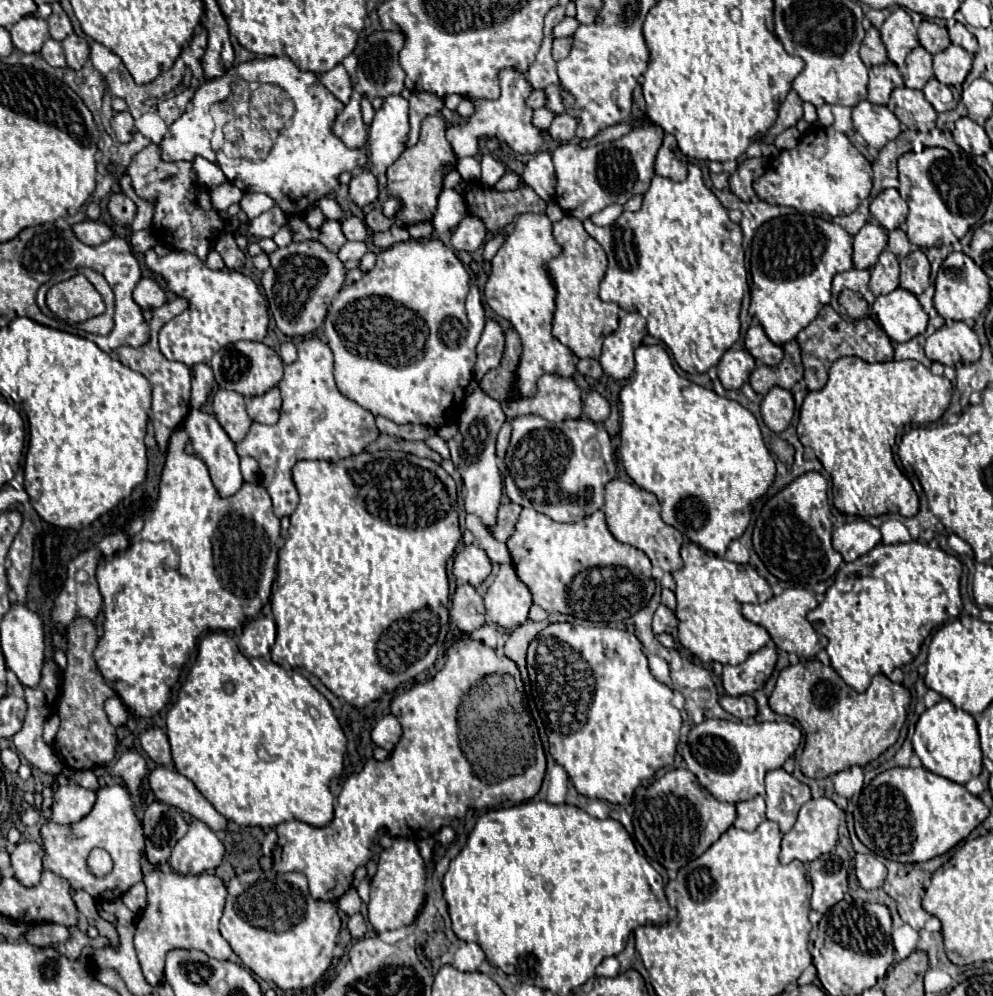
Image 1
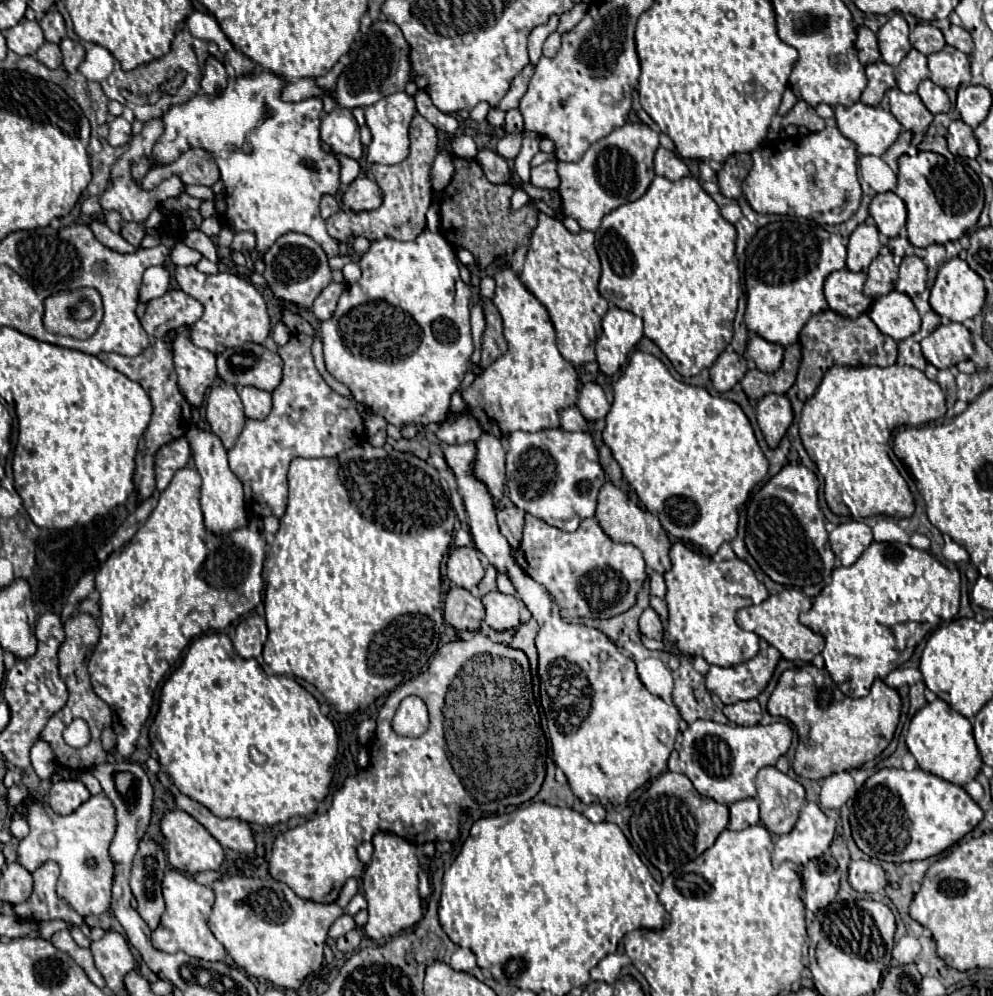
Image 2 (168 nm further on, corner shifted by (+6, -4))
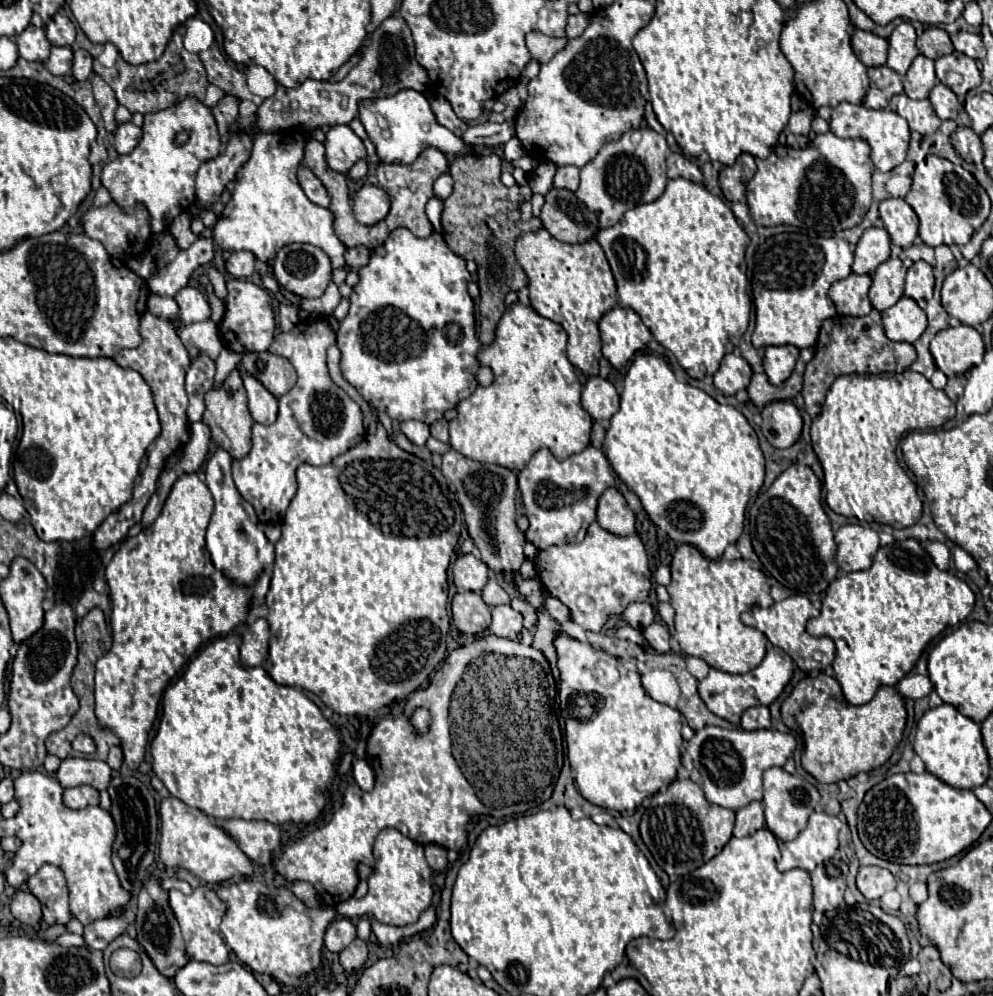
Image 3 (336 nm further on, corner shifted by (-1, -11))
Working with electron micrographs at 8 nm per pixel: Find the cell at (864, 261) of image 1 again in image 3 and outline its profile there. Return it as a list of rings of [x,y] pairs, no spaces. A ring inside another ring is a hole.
[[[881,227],[867,229],[857,241],[854,251],[853,273],[873,275],[875,269],[889,257],[889,233]]]

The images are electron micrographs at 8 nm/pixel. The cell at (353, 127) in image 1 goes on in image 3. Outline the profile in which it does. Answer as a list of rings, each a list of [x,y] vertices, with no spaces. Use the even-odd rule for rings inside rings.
[[[335,125],[327,131],[325,139],[325,159],[331,169],[347,173],[349,167],[367,157],[363,141],[355,135],[355,131],[349,125]]]

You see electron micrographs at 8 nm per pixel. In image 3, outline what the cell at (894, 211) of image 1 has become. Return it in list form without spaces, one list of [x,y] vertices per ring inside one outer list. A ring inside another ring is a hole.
[[[885,199],[879,205],[881,221],[891,237],[891,241],[903,249],[913,245],[917,237],[917,215],[903,199]]]

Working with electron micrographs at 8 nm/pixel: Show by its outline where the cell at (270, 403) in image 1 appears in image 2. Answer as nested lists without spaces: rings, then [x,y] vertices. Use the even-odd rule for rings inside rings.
[[[242,386],[238,390],[244,404],[244,414],[254,420],[264,420],[272,410],[272,394],[254,386]]]

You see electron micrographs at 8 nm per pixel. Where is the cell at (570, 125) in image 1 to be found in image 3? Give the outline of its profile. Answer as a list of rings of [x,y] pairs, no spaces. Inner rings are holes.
[[[543,161],[535,171],[531,171],[529,173],[529,185],[531,185],[533,193],[543,193],[545,195],[551,189],[555,171],[557,171],[557,165],[549,163],[549,161]]]

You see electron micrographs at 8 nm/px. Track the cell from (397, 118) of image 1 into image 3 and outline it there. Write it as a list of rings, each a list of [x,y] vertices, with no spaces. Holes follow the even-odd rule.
[[[411,89],[399,91],[389,99],[363,101],[359,105],[359,119],[365,125],[369,139],[373,141],[377,155],[383,163],[413,163],[425,147],[437,147],[443,153],[469,153],[471,147],[465,145],[463,139],[453,135],[449,129],[441,127],[435,121],[435,115],[427,103],[427,99]]]

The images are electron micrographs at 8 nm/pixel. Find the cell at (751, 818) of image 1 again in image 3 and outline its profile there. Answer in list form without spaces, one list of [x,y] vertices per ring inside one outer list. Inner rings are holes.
[[[753,801],[753,803],[737,809],[737,821],[735,821],[735,829],[733,829],[735,837],[751,835],[761,827],[765,827],[763,803],[761,801]]]

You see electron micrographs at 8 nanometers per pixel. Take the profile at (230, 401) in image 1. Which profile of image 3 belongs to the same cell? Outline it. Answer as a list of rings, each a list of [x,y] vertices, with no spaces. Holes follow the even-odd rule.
[[[231,371],[231,375],[225,379],[223,387],[217,391],[209,391],[205,395],[205,415],[203,421],[209,425],[211,429],[211,437],[215,439],[215,443],[225,449],[231,457],[235,459],[243,459],[249,449],[251,449],[251,427],[253,427],[253,419],[249,415],[247,409],[247,395],[245,395],[245,387],[241,381],[239,371]]]

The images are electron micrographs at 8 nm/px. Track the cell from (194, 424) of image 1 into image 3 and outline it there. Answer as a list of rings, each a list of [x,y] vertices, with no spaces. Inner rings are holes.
[[[217,449],[205,467],[207,487],[211,489],[215,499],[215,509],[207,527],[205,541],[207,541],[207,551],[211,555],[211,561],[217,569],[221,569],[225,575],[229,575],[237,583],[251,585],[257,579],[257,575],[273,563],[275,553],[273,553],[273,545],[267,541],[265,533],[261,531],[261,525],[253,507],[249,507],[249,503],[241,499],[241,493],[237,491],[233,483],[231,461],[233,459],[227,451]]]

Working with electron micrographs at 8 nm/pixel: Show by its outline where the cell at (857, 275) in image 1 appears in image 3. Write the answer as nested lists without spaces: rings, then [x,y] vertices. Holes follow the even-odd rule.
[[[851,273],[847,279],[835,281],[829,289],[829,297],[837,307],[839,315],[853,315],[853,317],[865,317],[871,313],[869,303],[869,287],[871,277],[869,275],[857,275]]]

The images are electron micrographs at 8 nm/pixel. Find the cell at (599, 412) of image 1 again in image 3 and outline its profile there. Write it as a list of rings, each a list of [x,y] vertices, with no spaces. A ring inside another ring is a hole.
[[[591,377],[583,389],[581,405],[595,421],[611,419],[617,413],[619,395],[607,379]]]

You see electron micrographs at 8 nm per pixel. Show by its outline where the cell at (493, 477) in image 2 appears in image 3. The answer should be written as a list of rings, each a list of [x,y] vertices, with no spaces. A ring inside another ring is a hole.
[[[453,449],[443,455],[443,475],[457,487],[457,499],[463,507],[467,531],[479,549],[479,559],[503,575],[519,569],[519,565],[525,561],[525,537],[515,525],[517,475],[501,465],[467,459]]]

